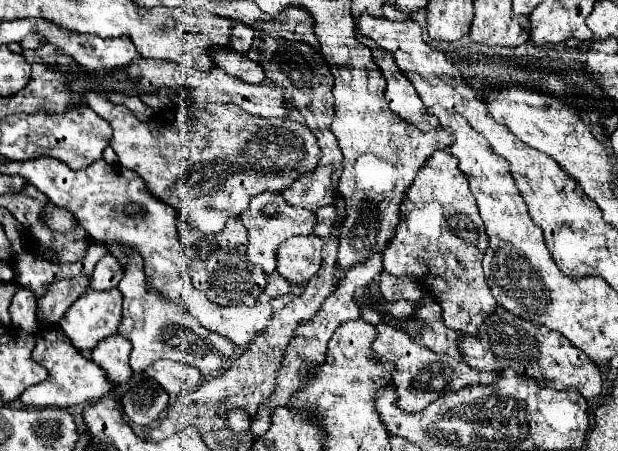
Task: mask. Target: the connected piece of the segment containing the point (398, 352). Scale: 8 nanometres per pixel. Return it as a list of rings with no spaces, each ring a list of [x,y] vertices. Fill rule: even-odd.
[[[384,322],[376,326],[376,340],[372,342],[372,352],[376,358],[388,358],[396,366],[392,372],[392,382],[398,388],[398,406],[406,412],[418,412],[426,408],[430,402],[440,398],[440,392],[452,392],[468,384],[476,384],[476,370],[468,368],[468,364],[454,360],[452,356],[428,352],[428,348],[420,346],[416,340],[404,336],[402,330]]]

